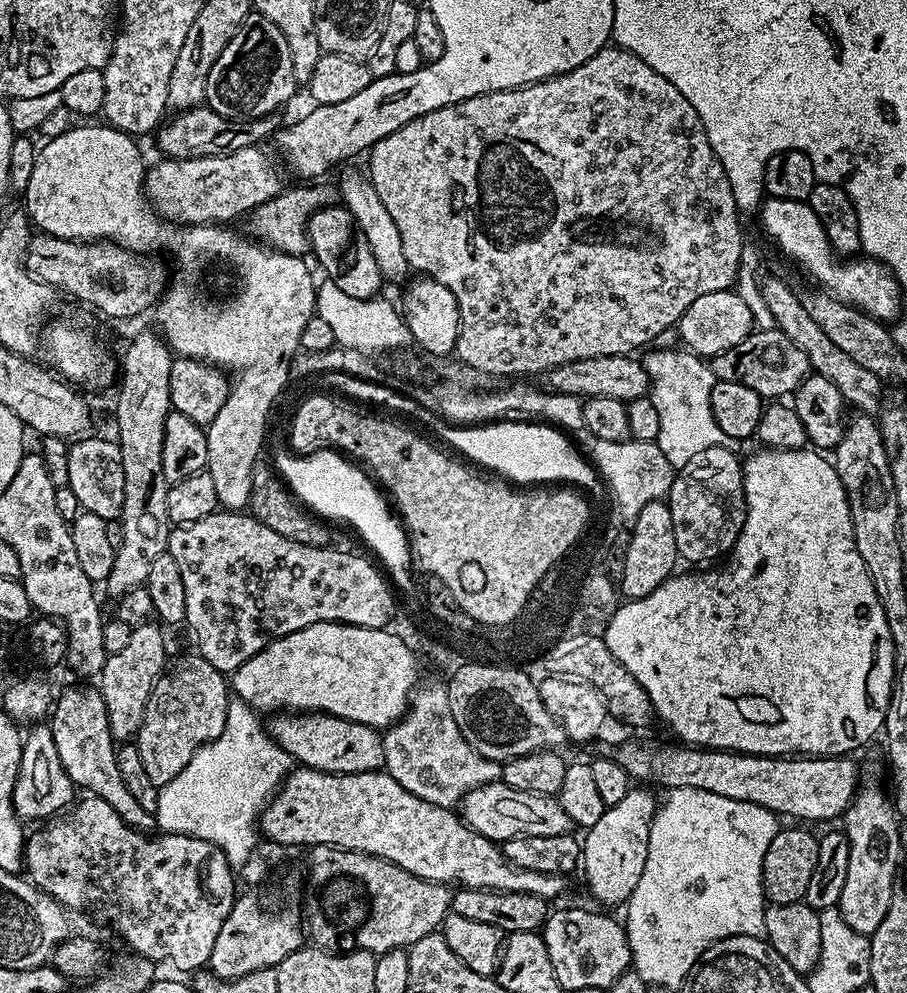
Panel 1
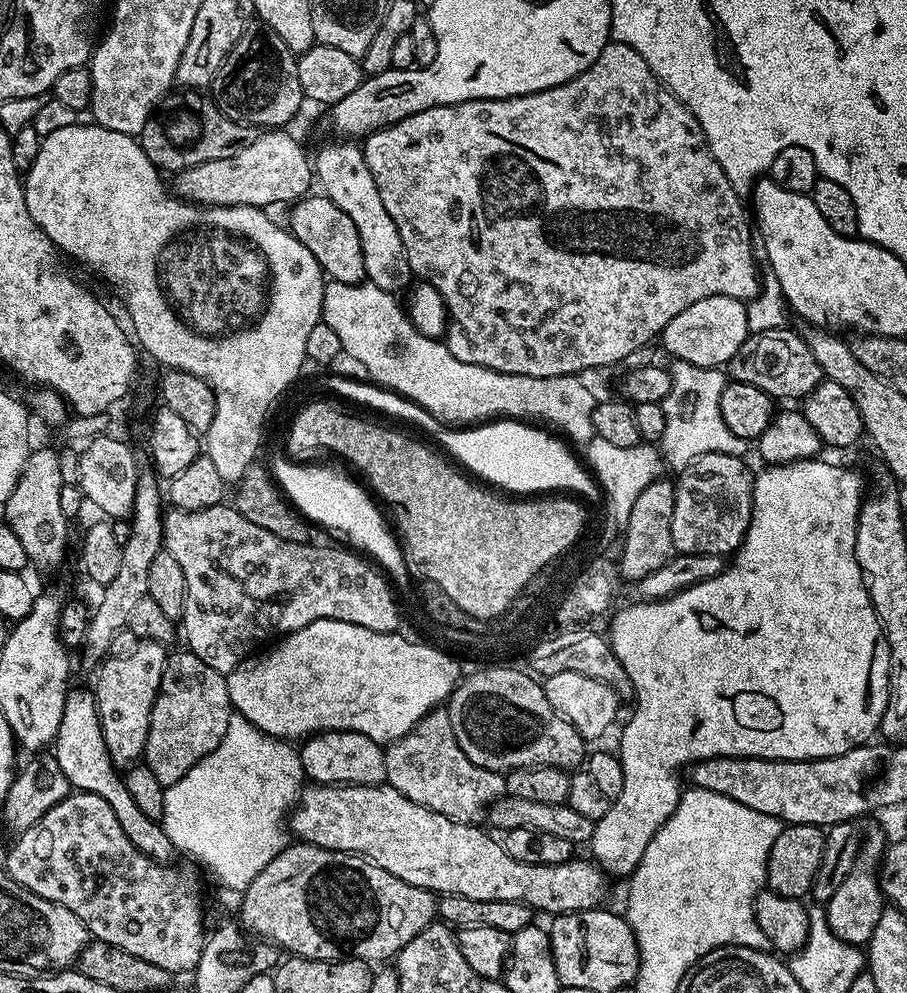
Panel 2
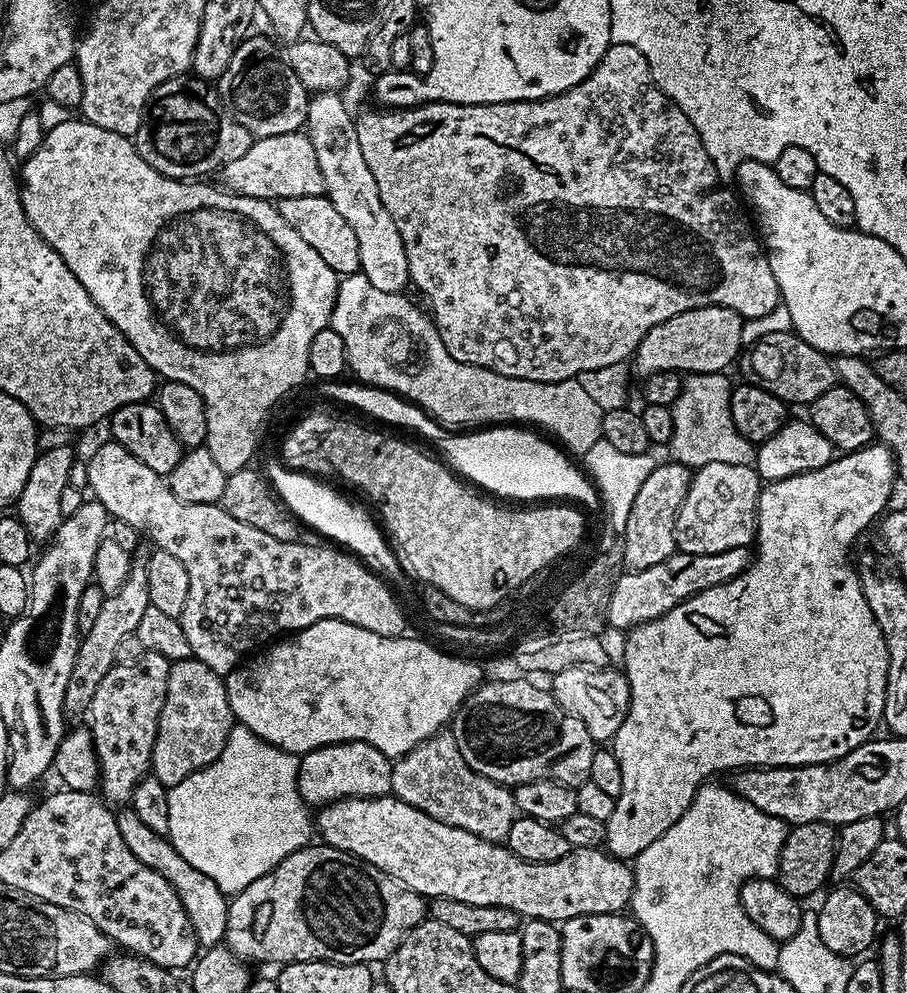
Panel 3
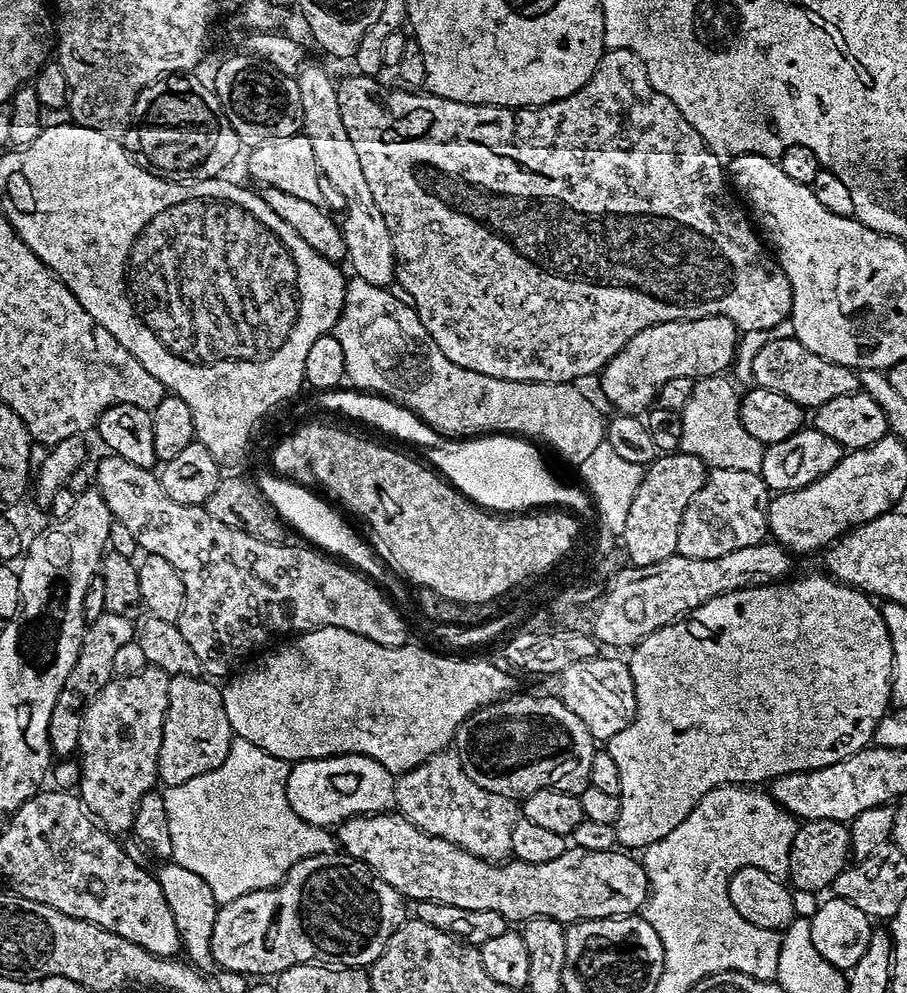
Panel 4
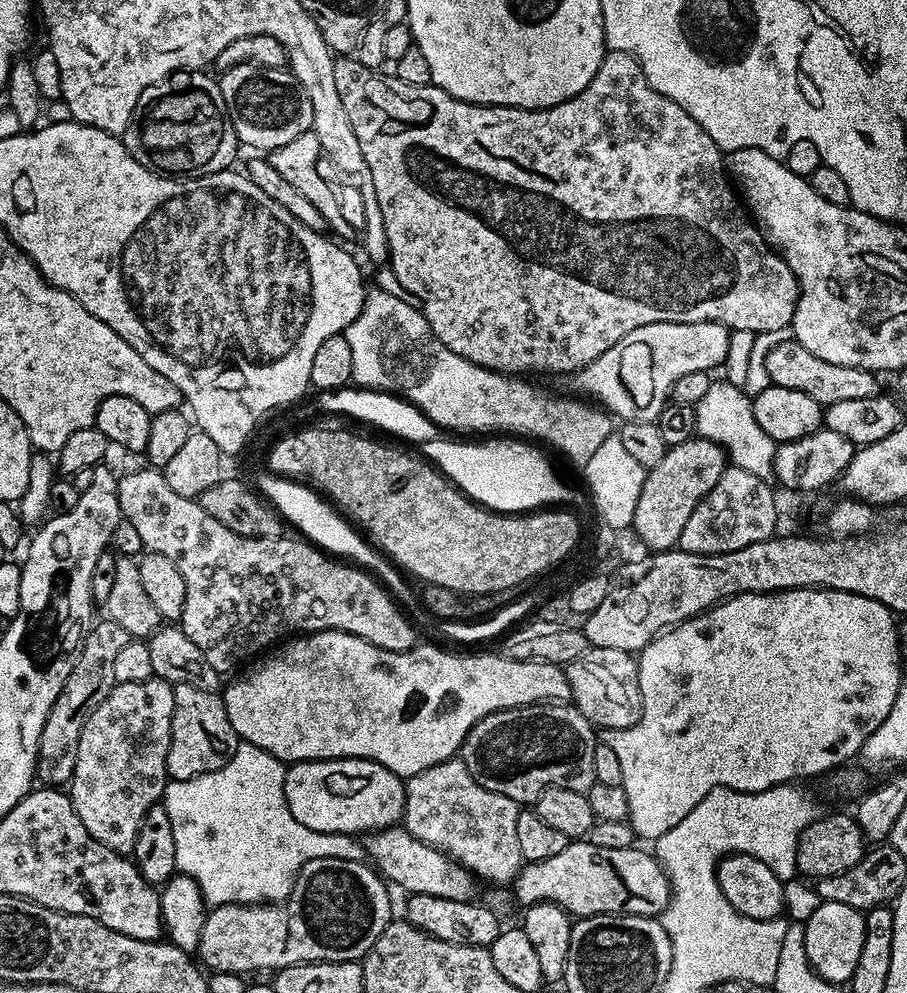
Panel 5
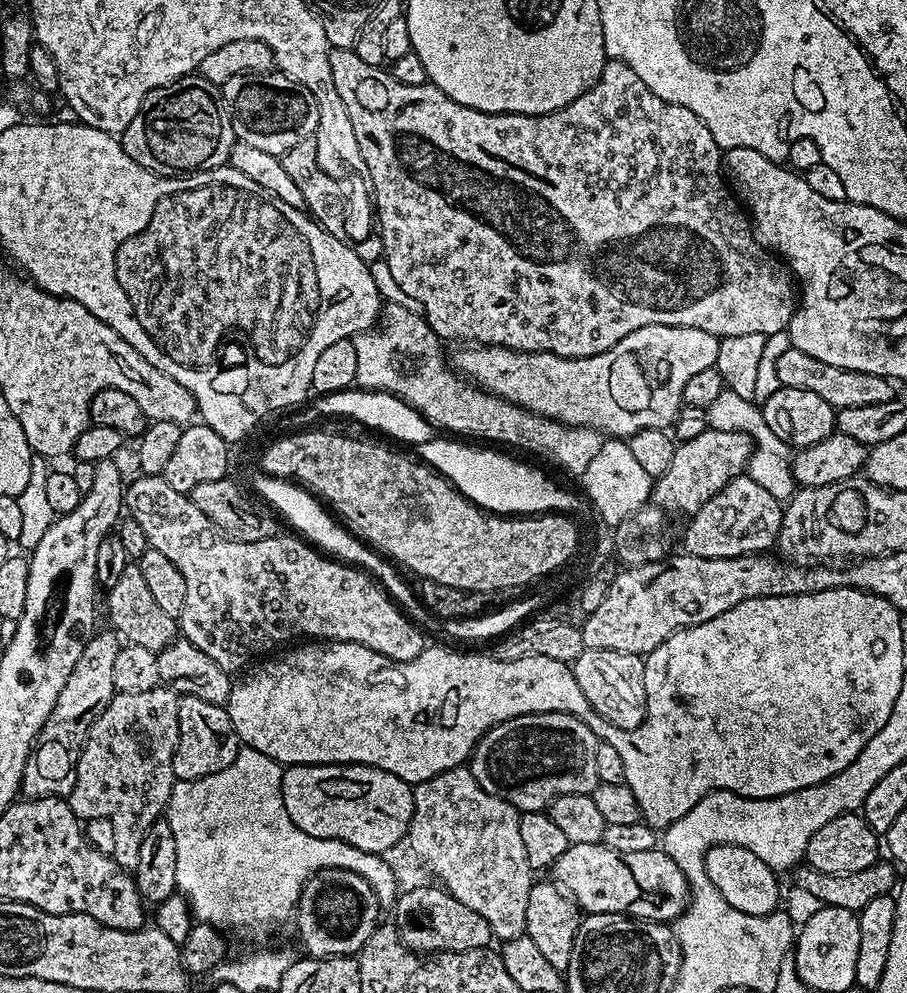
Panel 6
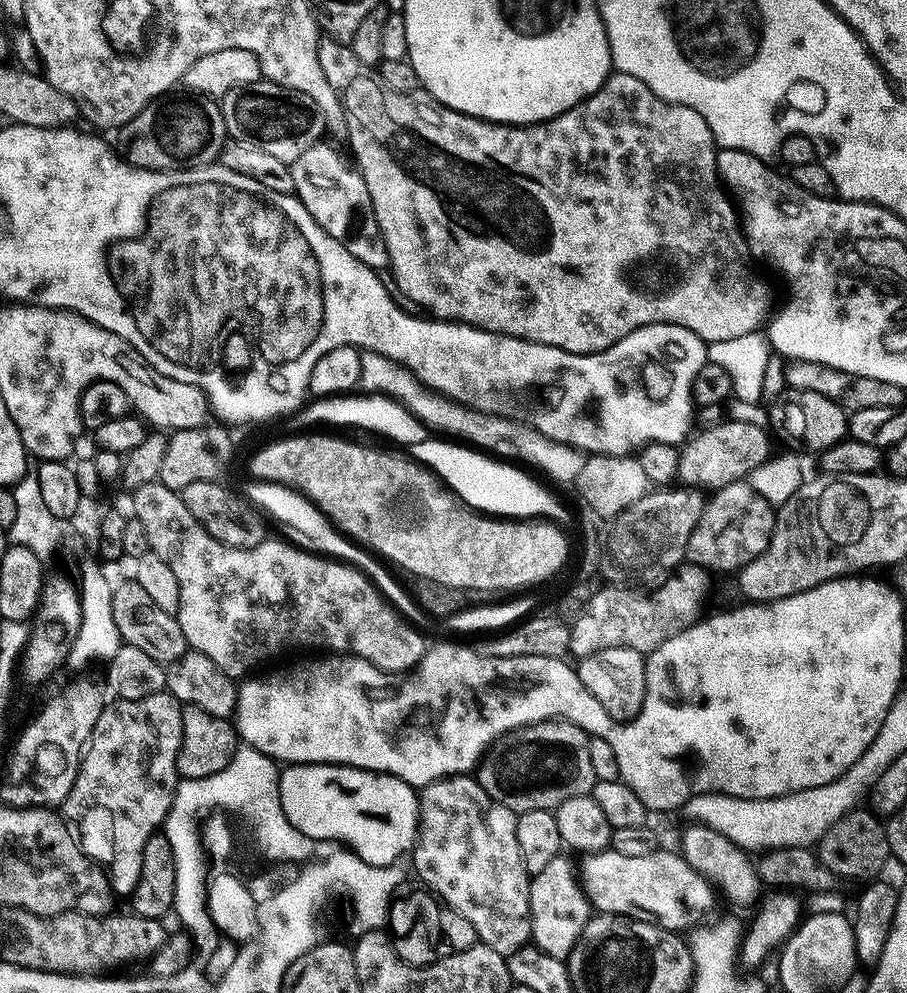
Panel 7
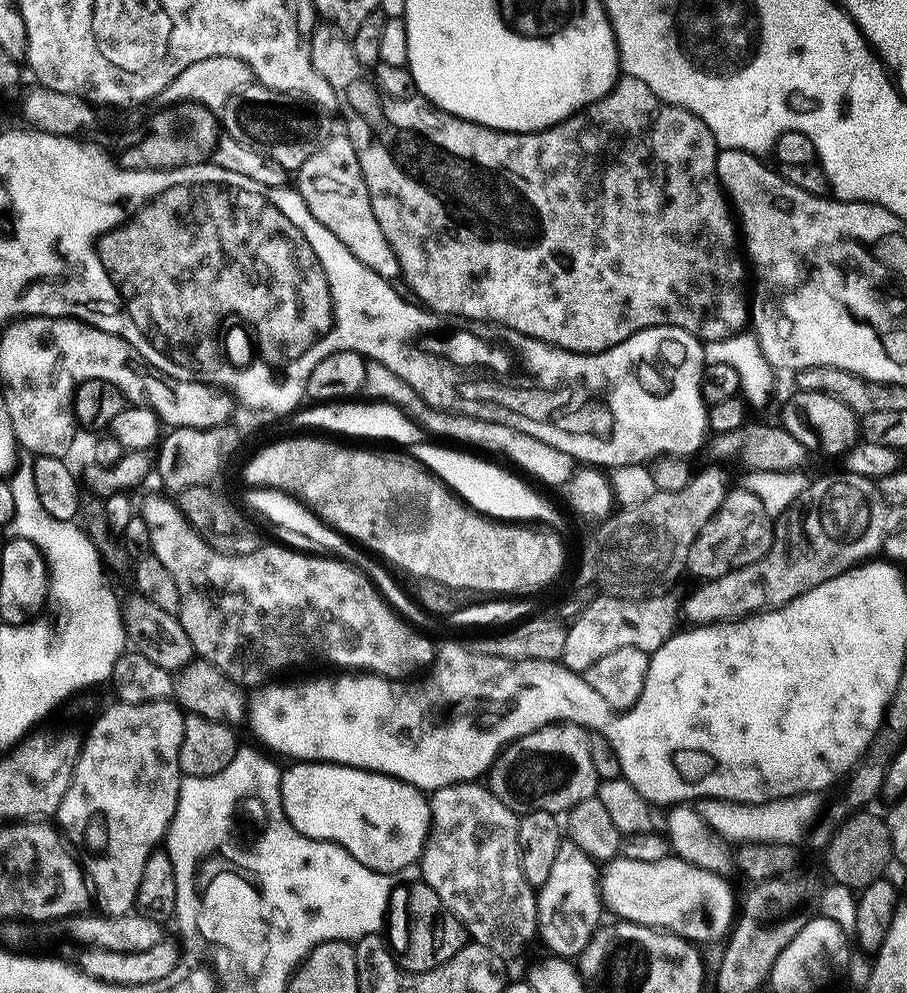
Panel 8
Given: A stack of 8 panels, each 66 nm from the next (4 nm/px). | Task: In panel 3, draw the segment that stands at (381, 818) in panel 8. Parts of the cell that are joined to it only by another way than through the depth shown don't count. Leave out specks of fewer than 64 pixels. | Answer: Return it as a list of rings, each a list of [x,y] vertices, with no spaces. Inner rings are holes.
[[[366,742],[331,744],[302,756],[300,798],[305,805],[323,806],[350,796],[386,796],[392,790],[393,761]]]

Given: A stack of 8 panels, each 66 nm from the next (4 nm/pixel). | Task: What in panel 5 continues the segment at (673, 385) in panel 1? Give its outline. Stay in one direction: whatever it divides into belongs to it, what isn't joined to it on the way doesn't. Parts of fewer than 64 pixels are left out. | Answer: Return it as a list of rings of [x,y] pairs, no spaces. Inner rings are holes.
[[[724,378],[717,379],[706,390],[702,402],[696,404],[696,436],[709,440],[726,450],[729,461],[772,460],[776,453],[776,441],[758,426],[754,419],[752,401],[747,393],[738,385],[729,384]]]

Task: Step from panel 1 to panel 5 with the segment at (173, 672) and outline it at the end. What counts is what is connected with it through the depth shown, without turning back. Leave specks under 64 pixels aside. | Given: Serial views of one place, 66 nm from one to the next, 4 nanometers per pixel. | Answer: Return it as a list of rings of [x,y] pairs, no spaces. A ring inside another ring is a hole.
[[[178,684],[174,687],[174,718],[170,754],[166,754],[166,766],[173,780],[189,780],[214,770],[222,770],[230,758],[234,758],[238,737],[230,726],[230,714],[226,714],[224,697],[220,692],[198,690],[198,686]]]

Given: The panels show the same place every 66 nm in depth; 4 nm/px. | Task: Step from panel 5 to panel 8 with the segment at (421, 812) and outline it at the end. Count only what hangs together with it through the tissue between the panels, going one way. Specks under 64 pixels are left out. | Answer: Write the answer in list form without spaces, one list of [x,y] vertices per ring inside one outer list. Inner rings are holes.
[[[461,782],[431,793],[428,819],[428,836],[418,861],[423,883],[462,921],[465,933],[475,943],[511,962],[538,936],[536,892],[526,882],[520,865],[520,816],[498,802],[483,783]]]

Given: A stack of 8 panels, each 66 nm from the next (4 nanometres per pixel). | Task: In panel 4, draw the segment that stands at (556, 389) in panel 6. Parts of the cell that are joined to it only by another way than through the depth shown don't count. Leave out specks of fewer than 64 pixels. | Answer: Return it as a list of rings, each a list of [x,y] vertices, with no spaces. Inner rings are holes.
[[[725,316],[662,322],[634,334],[630,342],[602,370],[604,396],[624,414],[644,414],[670,378],[720,374],[736,359],[738,329]]]

